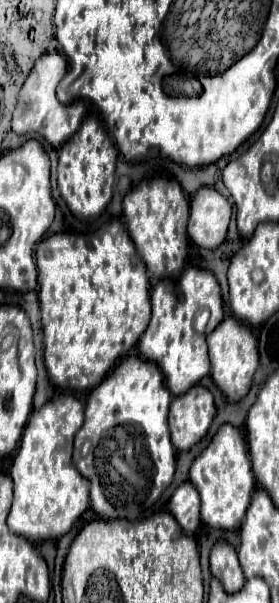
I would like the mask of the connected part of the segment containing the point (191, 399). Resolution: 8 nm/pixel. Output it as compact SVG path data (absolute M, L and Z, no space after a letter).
M195 385L187 395L171 399L169 427L171 441L177 451L189 451L209 431L215 415L215 403L209 389Z

